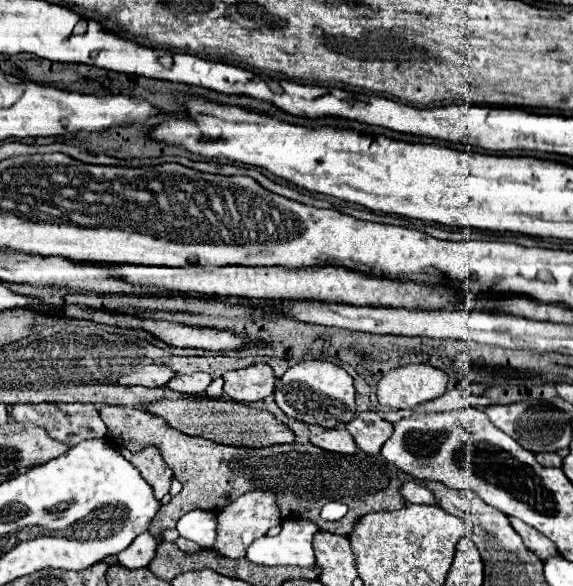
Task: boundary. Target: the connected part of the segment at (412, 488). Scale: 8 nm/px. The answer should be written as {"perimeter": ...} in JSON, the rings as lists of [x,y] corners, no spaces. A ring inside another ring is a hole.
{"perimeter":[[[404,483],[400,487],[400,493],[406,499],[406,503],[428,503],[428,505],[436,505],[436,499],[434,499],[432,491],[428,491],[426,487],[422,487],[418,483]]]}

